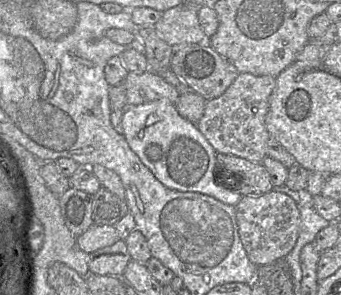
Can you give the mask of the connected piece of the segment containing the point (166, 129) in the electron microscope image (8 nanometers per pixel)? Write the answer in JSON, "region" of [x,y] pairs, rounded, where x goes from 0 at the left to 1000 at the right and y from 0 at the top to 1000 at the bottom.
{"region":[[[455,339],[361,369],[361,461],[381,505],[490,637],[534,651],[581,651],[666,695],[692,698],[710,661],[692,637],[660,637],[630,620],[636,515],[578,434],[531,397],[510,353]]]}

